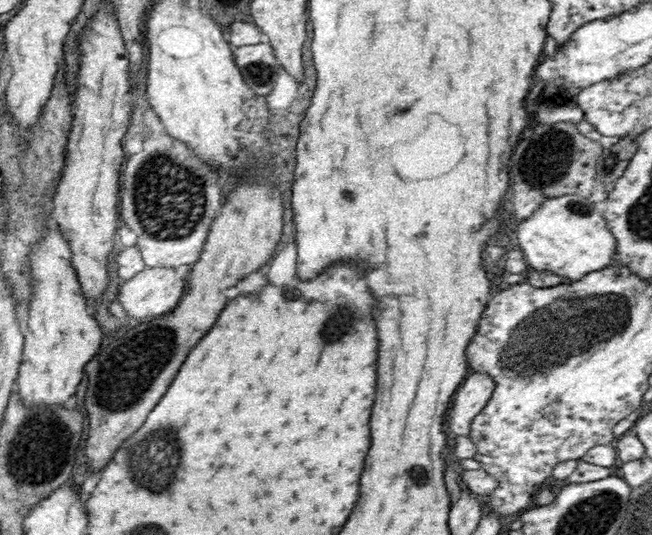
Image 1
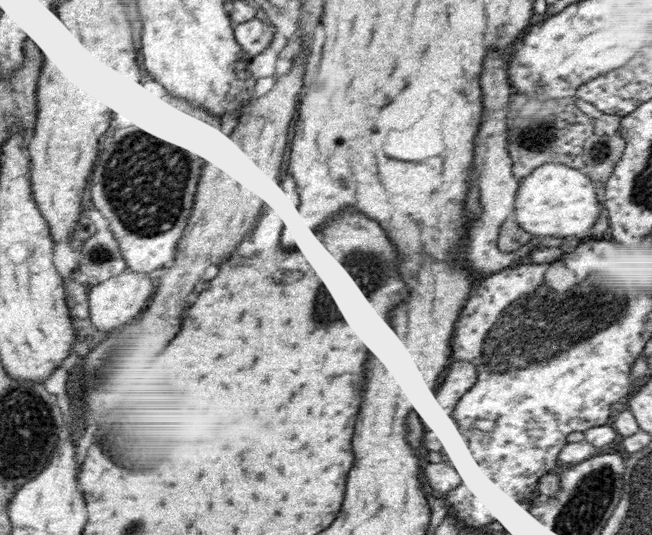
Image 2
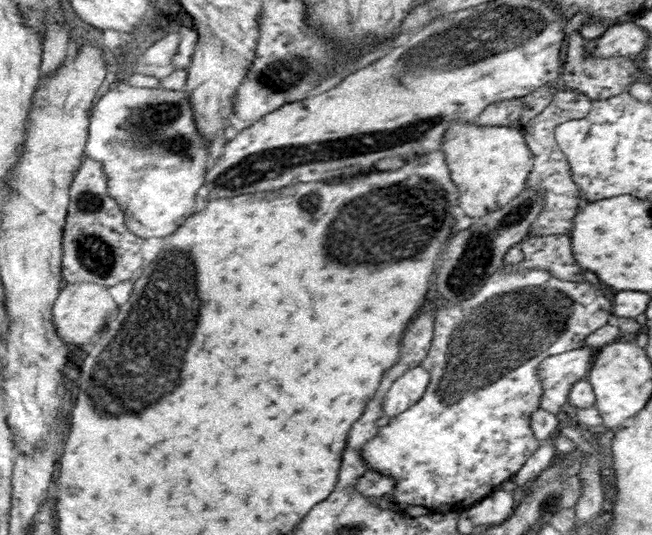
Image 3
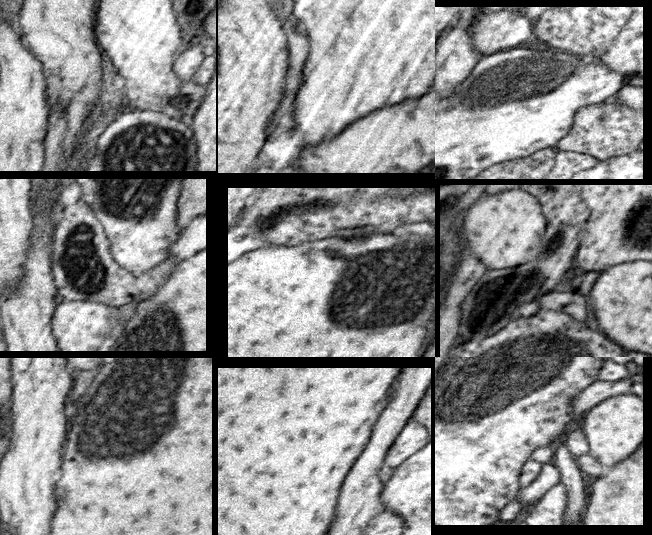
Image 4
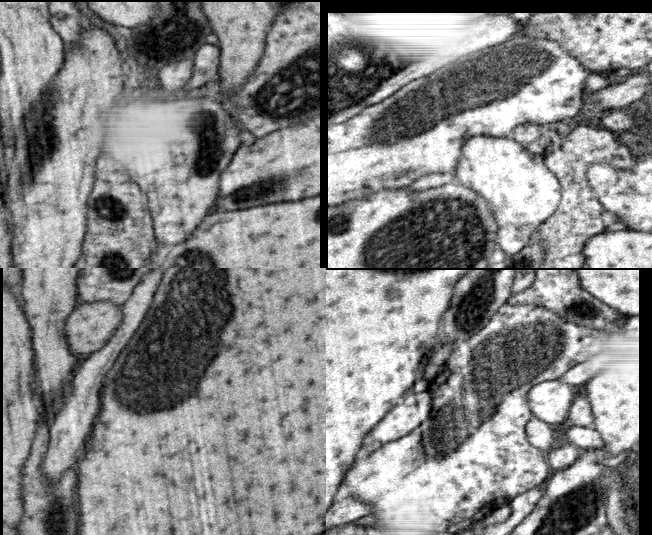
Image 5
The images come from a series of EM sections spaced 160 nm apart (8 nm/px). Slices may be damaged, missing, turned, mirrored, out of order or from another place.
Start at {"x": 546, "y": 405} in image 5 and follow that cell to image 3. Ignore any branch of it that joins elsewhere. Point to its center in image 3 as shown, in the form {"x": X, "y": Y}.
{"x": 559, "y": 374}

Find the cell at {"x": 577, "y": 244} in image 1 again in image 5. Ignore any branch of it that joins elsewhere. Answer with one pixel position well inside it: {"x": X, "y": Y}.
{"x": 524, "y": 193}

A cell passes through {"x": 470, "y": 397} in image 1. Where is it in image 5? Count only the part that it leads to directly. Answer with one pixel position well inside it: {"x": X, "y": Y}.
{"x": 418, "y": 408}

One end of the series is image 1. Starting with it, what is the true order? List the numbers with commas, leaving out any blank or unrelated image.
1, 2, 4, 3, 5

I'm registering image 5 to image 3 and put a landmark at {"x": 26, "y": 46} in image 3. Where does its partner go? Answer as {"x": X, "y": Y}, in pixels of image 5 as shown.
{"x": 49, "y": 54}

